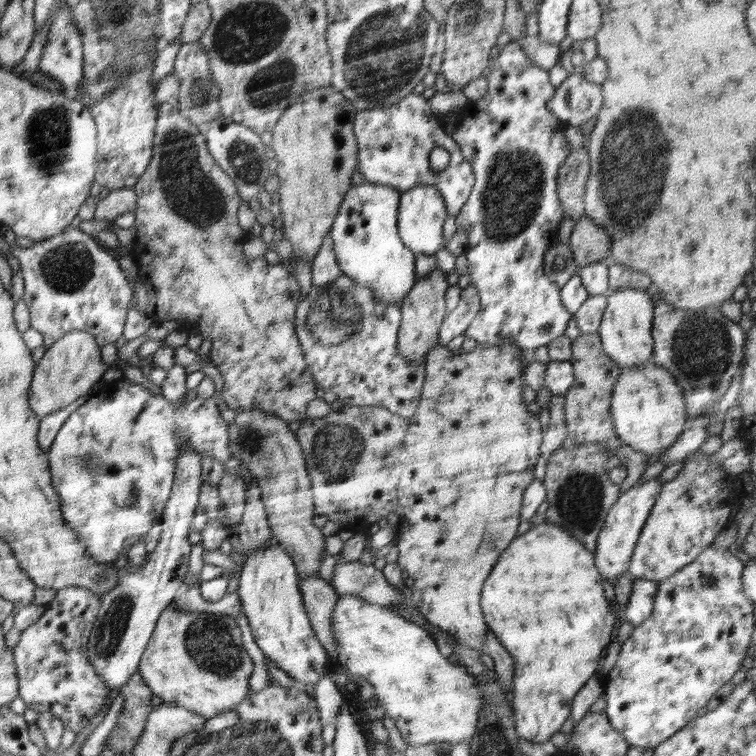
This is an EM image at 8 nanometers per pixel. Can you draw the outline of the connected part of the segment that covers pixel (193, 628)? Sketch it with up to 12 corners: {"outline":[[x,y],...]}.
{"outline":[[234,618],[156,622],[138,672],[207,721],[246,698],[254,661]]}

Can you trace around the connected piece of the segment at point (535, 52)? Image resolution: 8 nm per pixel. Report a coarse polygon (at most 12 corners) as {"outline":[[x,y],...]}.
{"outline":[[530,12],[516,41],[527,60],[547,71],[559,63],[559,46],[540,38]]}

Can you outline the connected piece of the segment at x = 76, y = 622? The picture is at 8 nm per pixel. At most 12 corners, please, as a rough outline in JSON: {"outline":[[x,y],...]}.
{"outline":[[70,585],[14,647],[22,700],[80,732],[110,690],[88,661],[101,598]]}

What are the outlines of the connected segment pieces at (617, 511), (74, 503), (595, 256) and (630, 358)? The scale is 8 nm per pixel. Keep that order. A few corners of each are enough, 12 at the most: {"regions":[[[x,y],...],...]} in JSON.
{"regions":[[[664,482],[621,493],[597,539],[595,566],[616,582]],[[106,383],[46,454],[65,524],[113,563],[160,523],[182,446],[226,464],[214,397]],[[585,214],[567,243],[579,268],[608,259],[612,240]],[[610,291],[597,333],[621,368],[653,357],[654,303]]]}

